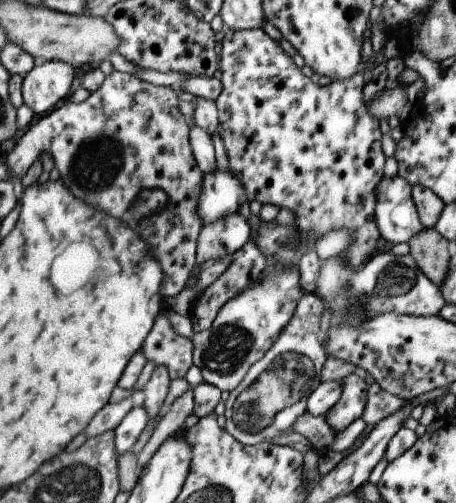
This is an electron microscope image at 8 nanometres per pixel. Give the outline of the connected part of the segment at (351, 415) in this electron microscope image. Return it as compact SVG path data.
M355 374L341 382L341 395L336 404L324 414L327 425L340 432L363 413L367 401L367 385Z

